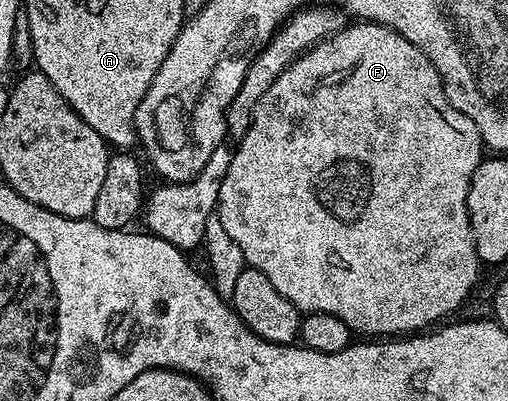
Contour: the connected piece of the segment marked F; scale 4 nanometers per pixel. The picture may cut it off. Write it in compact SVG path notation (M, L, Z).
M352 22L338 34L302 53L295 62L286 66L286 70L282 70L282 74L278 74L278 78L274 78L274 86L262 94L258 106L254 106L246 134L235 145L230 170L226 170L226 178L222 178L218 214L226 234L230 234L238 250L242 250L245 265L262 270L262 274L270 278L274 290L278 290L278 294L299 308L301 313L334 314L334 318L342 318L353 333L365 332L368 338L416 334L448 318L443 316L450 315L455 308L457 311L477 287L476 275L482 271L482 265L476 257L468 217L468 191L474 170L482 159L480 151L485 151L485 148L478 126L474 126L466 114L454 110L446 98L438 70L434 70L430 58L426 58L418 46L406 42L402 34L381 24Z

